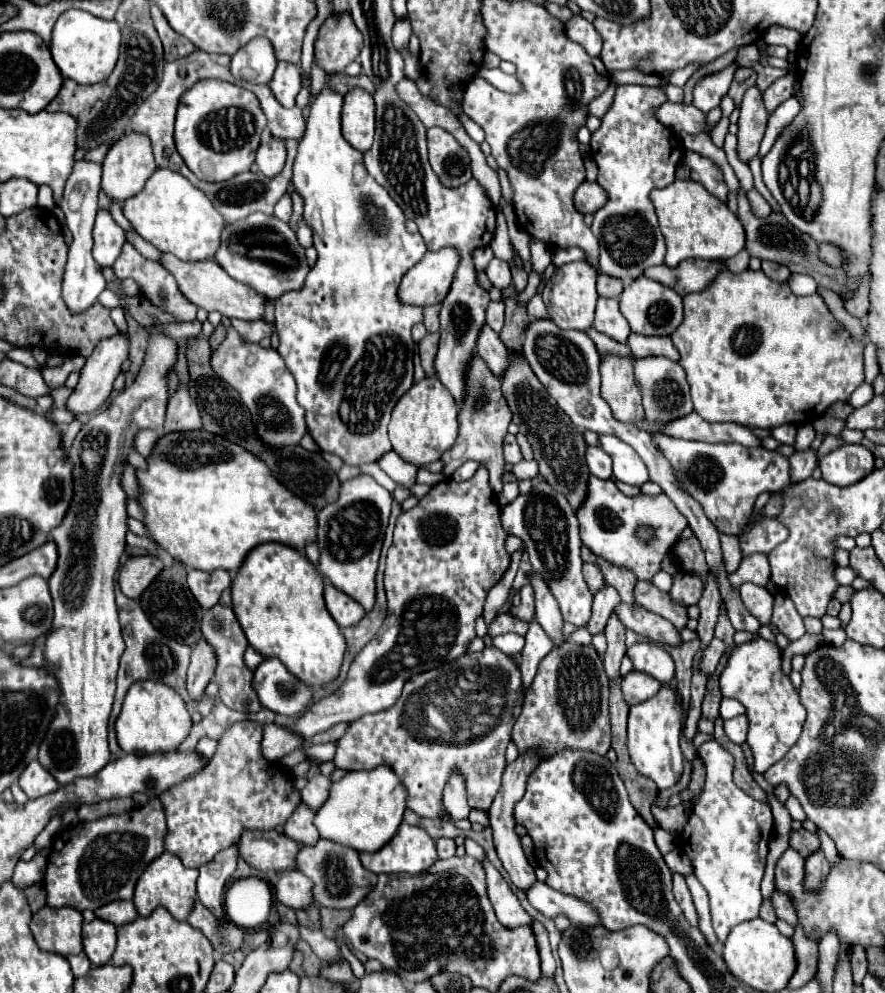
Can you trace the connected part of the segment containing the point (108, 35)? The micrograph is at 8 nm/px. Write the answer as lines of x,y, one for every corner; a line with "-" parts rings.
69,9
55,23
51,55
63,77
75,79
77,83
99,83
115,69
119,45
121,45
121,29
115,21
99,19
87,11

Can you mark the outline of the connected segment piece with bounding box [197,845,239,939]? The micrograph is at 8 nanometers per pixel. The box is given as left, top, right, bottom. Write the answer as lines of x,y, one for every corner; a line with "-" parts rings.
231,845
229,849
225,849
223,853
217,853
213,857
213,861
209,861
207,865
203,865
199,869
197,897
211,913
215,913
215,917
219,921
219,937
221,939
225,939
223,925
229,923
227,915
225,915
225,909
223,909
225,881
233,875
233,871
237,867
237,859
239,859
237,845

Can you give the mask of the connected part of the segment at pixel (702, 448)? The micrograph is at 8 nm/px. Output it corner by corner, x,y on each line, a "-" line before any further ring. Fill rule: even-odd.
653,435
653,445
671,463
671,469
681,485
705,511
707,519
719,533
739,535
753,513
755,499
763,491
779,491
789,483
789,461
765,447
743,447
731,443
699,443

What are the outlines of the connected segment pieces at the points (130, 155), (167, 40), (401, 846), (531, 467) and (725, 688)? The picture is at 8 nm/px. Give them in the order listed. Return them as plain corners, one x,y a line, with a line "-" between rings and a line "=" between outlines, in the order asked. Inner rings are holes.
135,131
125,133
121,139
117,139
117,141
109,147
109,151
107,151
101,167
103,167
103,183
101,183
101,187
103,187
103,191
107,193
107,197
111,197
111,199
115,199
115,201
121,203
121,201
125,201
127,197
137,195
137,193
143,189
145,181
147,181
147,179
155,173
155,169
157,169
155,159
153,159
153,149
151,149
149,137
143,135
143,133
135,133
=
151,3
151,17
155,23
155,29
163,41
163,49
165,49
165,59
175,59
175,57
185,57
191,53
191,49
195,49
185,37
179,37
179,33
175,33
169,25
167,19
163,17
161,9
=
401,823
395,837
377,853
361,853
361,863
373,873
425,873
437,861
435,841
421,829
=
521,461
521,463
513,465
511,471
517,475
519,481
521,481
521,479
533,479
533,477
539,475
539,471
537,471
537,463
535,463
535,461
=
761,637
737,645
725,671
721,673
719,683
723,697
733,697
745,707
745,715
749,719
747,743
755,757
755,771
765,773
795,745
807,715
789,675
783,673
781,649
775,641
765,641

